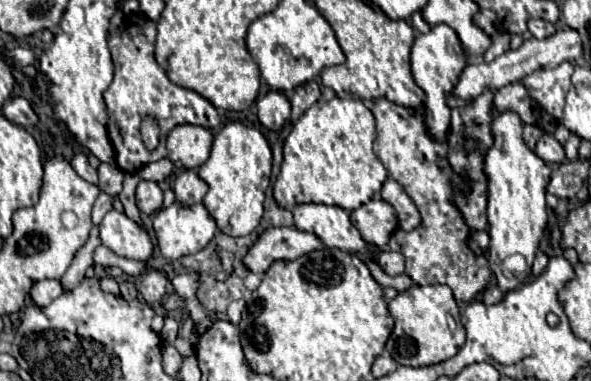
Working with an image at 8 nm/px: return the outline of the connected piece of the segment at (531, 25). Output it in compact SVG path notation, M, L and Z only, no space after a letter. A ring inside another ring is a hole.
M528 20L528 30L532 32L534 38L546 38L556 32L556 28L546 20Z

